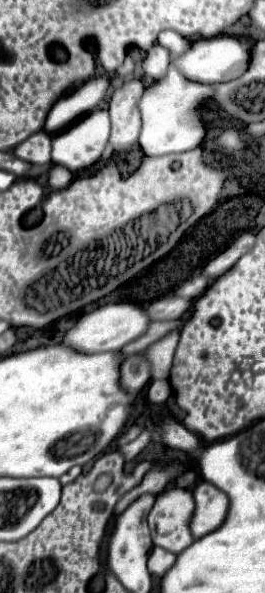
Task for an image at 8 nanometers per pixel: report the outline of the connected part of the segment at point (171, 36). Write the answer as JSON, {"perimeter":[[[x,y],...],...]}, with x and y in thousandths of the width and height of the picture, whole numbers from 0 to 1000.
{"perimeter":[[[608,52],[592,69],[600,69],[600,76],[623,76],[645,86],[645,96],[668,96],[713,76],[713,69],[698,62],[683,62],[668,52]]]}

